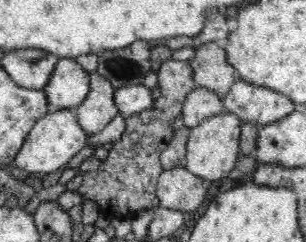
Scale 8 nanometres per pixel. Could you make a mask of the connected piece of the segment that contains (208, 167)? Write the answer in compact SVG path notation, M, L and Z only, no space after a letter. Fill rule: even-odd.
M224 112L203 120L198 126L192 127L188 144L186 144L186 159L182 164L196 177L205 182L219 181L228 175L236 164L240 154L238 144L240 140L240 128L242 123L236 114Z

